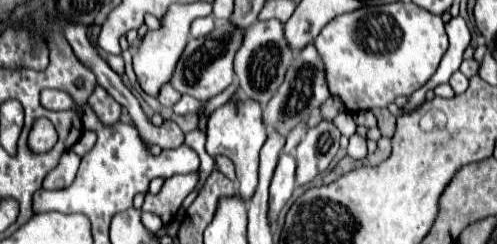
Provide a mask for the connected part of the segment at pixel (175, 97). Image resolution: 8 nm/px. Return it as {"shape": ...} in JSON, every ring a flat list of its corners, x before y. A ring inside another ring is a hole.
{"shape":[[164,84,162,90,160,90,158,100,160,100,162,106,174,106,174,104,180,100,180,94,178,94,170,84]]}

